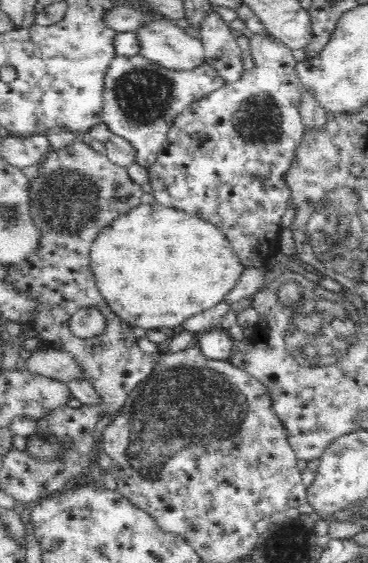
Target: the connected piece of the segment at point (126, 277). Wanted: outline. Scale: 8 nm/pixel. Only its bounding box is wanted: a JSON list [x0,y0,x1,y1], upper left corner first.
[89,202,244,330]

